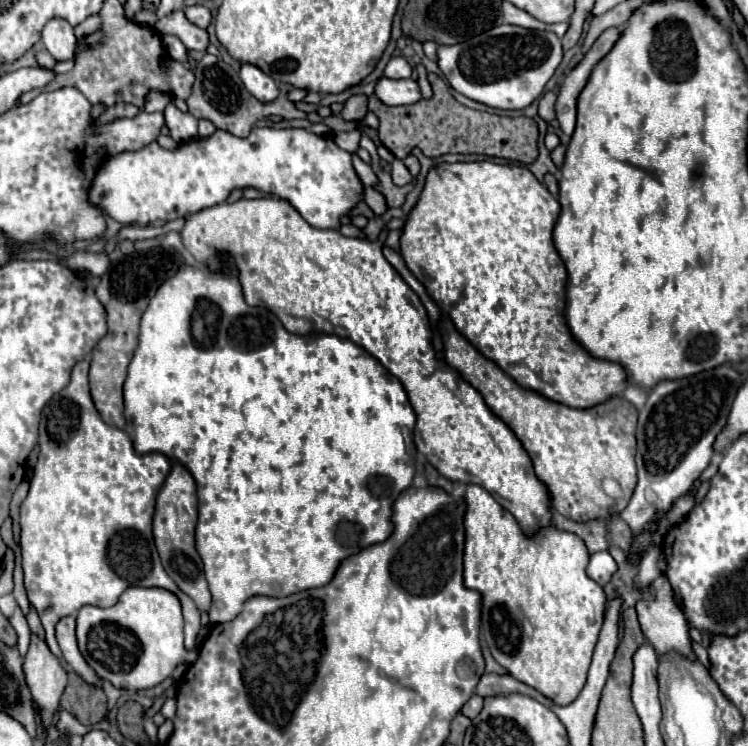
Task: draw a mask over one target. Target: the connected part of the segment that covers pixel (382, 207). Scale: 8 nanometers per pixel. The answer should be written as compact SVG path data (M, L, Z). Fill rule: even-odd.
M364 186L363 200L377 216L381 216L388 209L385 197L373 187Z

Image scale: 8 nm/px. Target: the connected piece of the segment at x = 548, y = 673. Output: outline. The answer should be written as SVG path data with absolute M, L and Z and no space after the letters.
M469 484L465 514L465 586L479 590L483 596L481 634L491 656L519 682L535 688L559 706L571 704L587 682L591 656L605 614L605 590L585 574L589 552L583 540L555 526L527 538L511 512L501 508L495 498L481 486Z

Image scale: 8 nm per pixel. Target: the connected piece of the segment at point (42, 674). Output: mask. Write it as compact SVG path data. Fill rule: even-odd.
M31 634L31 646L23 662L23 672L33 700L41 710L43 724L47 726L67 686L67 672L61 660L49 650L47 642L37 634Z

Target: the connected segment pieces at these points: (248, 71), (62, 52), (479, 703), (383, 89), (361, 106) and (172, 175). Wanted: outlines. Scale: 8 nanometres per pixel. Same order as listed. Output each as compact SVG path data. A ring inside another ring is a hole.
M243 64L239 72L245 88L259 100L259 102L273 102L279 96L279 86L273 78L269 78L265 72L261 72L253 64Z
M59 18L49 20L43 30L43 44L57 62L73 60L75 46L77 46L73 26L65 20L59 20Z
M473 694L473 696L465 702L465 706L461 708L461 712L463 712L467 718L475 718L475 716L481 712L481 708L483 708L483 698L477 696L477 694Z
M381 78L375 84L375 96L387 104L387 106L403 106L403 104L415 104L421 94L419 86L415 80L391 80L391 78Z
M351 96L341 112L345 120L363 120L367 116L367 96Z
M253 128L247 138L233 136L231 132L217 130L209 138L197 138L189 144L179 144L173 152L161 148L157 142L151 142L135 152L121 152L103 162L97 176L93 178L93 190L89 188L89 202L99 206L105 214L115 218L121 224L139 224L147 226L153 220L177 220L189 214L197 214L205 208L223 204L233 190L257 188L265 194L279 196L293 204L293 208L317 228L339 228L339 220L347 214L359 200L363 184L355 174L351 164L351 154L337 148L333 140L311 134L307 130L289 128Z

